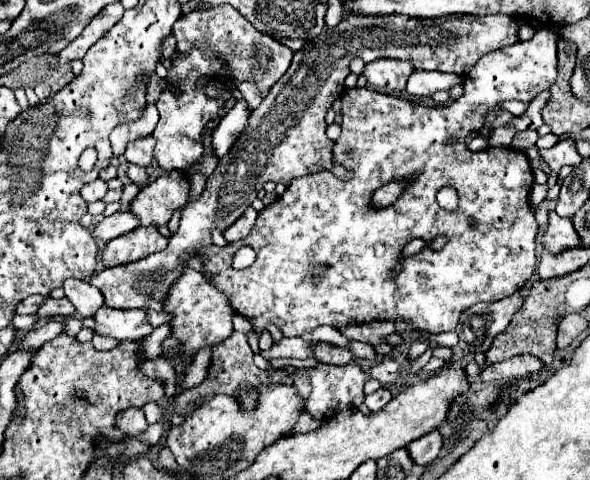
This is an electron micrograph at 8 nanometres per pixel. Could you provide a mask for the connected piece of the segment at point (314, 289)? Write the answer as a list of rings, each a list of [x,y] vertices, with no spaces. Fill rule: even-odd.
[[[541,28],[535,32],[535,36],[527,42],[515,42],[507,48],[501,48],[501,50],[495,50],[491,54],[485,54],[473,68],[471,72],[465,76],[465,92],[459,100],[451,102],[449,106],[439,106],[439,108],[427,108],[427,106],[419,106],[419,104],[413,104],[413,102],[407,102],[407,100],[401,100],[401,98],[395,98],[395,96],[387,96],[387,94],[379,94],[371,88],[351,88],[343,94],[343,132],[339,136],[339,140],[335,142],[333,146],[333,162],[335,164],[343,164],[343,166],[349,166],[353,170],[353,180],[349,182],[341,182],[337,180],[331,172],[323,170],[319,174],[311,174],[311,176],[303,176],[303,178],[295,178],[285,194],[281,198],[277,198],[273,204],[265,206],[263,212],[259,214],[251,234],[245,238],[245,240],[239,240],[239,242],[233,242],[233,244],[227,244],[225,248],[219,248],[219,246],[209,246],[209,248],[203,248],[199,252],[199,256],[203,258],[203,272],[211,278],[211,282],[225,292],[229,304],[233,306],[233,310],[241,316],[245,316],[247,320],[253,322],[255,326],[255,332],[261,334],[267,326],[267,322],[275,324],[281,328],[283,336],[301,336],[305,332],[311,332],[315,330],[317,326],[321,324],[329,324],[333,328],[341,326],[341,324],[349,324],[353,320],[357,322],[373,322],[373,320],[391,320],[395,324],[395,328],[399,332],[413,332],[413,334],[419,334],[419,332],[425,332],[425,334],[439,334],[439,332],[451,332],[455,330],[457,326],[457,320],[461,316],[463,310],[467,310],[469,306],[477,304],[477,302],[495,302],[495,300],[501,300],[509,294],[513,294],[515,290],[523,288],[525,282],[531,278],[531,274],[535,272],[537,268],[537,258],[535,258],[535,236],[537,236],[537,220],[535,216],[531,214],[531,208],[529,208],[529,202],[527,202],[527,196],[529,196],[529,190],[533,186],[533,172],[531,172],[531,166],[529,166],[529,160],[523,152],[517,152],[517,150],[511,150],[511,148],[487,148],[483,152],[471,152],[467,146],[465,146],[465,136],[469,136],[471,132],[477,132],[481,126],[483,126],[483,118],[489,110],[493,110],[495,106],[499,106],[503,100],[523,100],[523,102],[531,102],[539,92],[543,90],[549,90],[551,84],[555,84],[555,78],[557,78],[557,32],[553,28]],[[413,172],[419,172],[419,178],[417,182],[413,182],[411,186],[407,186],[407,190],[397,198],[395,204],[391,206],[385,206],[381,210],[377,208],[371,208],[371,196],[377,188],[381,188],[383,184],[391,182],[391,180],[399,180],[403,176],[411,176]],[[443,186],[453,186],[459,194],[459,208],[455,212],[445,212],[443,208],[439,208],[437,200],[435,200],[435,194],[443,188]],[[435,236],[447,236],[447,244],[443,250],[439,252],[433,252],[429,250],[427,246],[419,252],[419,254],[413,254],[413,256],[407,256],[407,258],[401,258],[401,250],[405,248],[407,242],[415,240],[415,238],[421,238],[425,242],[431,242]],[[241,246],[251,246],[257,254],[255,262],[245,268],[245,270],[235,270],[231,266],[233,262],[233,256],[235,252],[241,248]],[[397,264],[399,266],[399,274],[397,276],[391,276],[393,270],[397,270]]]

